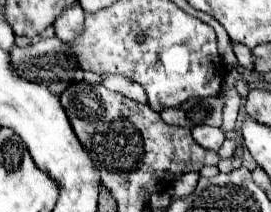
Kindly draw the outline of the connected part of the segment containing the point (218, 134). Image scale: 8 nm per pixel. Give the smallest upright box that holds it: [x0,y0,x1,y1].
[193,126,225,150]

